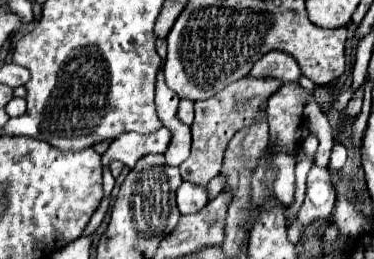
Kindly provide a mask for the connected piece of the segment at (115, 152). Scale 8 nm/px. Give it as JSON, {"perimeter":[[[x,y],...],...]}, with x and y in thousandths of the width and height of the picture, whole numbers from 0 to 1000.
{"perimeter":[[[430,490],[430,506],[414,506],[409,521],[366,521],[366,514],[334,514],[324,529],[313,529],[291,575],[270,598],[270,637],[275,637],[275,730],[281,730],[281,753],[294,753],[299,741],[307,695],[297,653],[291,653],[291,629],[297,622],[324,622],[334,645],[356,653],[361,629],[398,598],[398,591],[436,591],[441,568],[452,552],[452,506],[441,506]]]}

